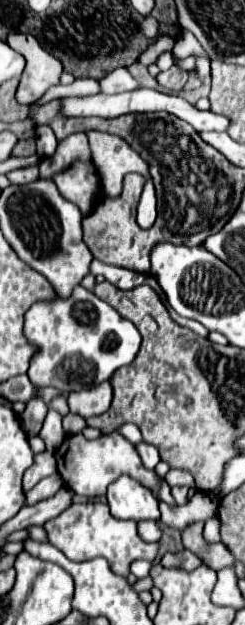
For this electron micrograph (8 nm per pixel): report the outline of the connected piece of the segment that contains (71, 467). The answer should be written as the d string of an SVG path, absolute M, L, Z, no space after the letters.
M119 432L99 436L95 440L85 440L81 434L67 434L63 440L63 446L55 452L57 458L57 470L63 476L65 484L79 496L103 496L107 486L119 478L119 474L131 474L135 480L139 480L143 486L147 486L155 496L159 496L159 474L155 470L147 470L139 458L139 452L135 446L121 436Z

